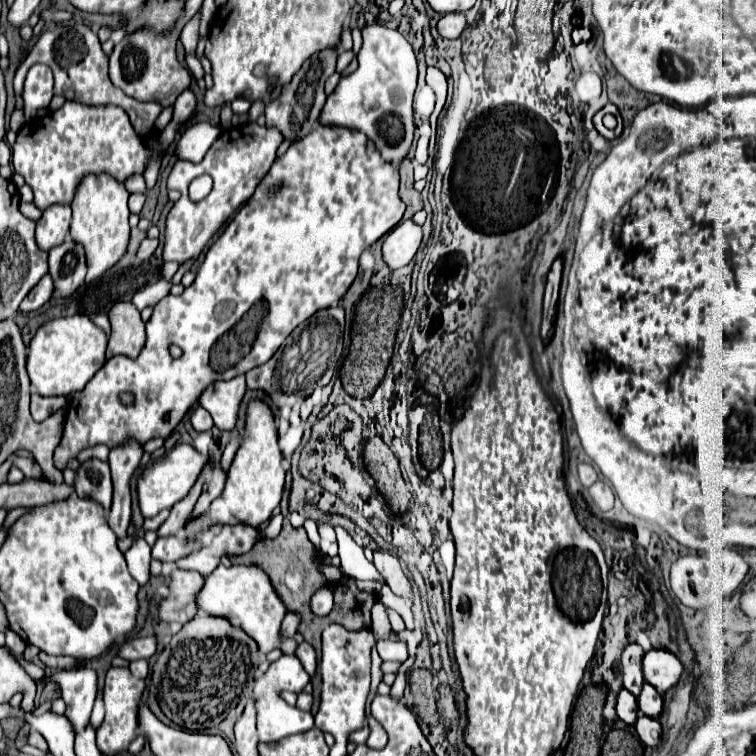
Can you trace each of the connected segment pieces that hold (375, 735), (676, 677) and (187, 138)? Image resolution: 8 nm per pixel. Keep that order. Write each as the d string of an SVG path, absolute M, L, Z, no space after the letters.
M367 716L367 724L371 726L371 736L367 740L367 746L371 746L371 748L383 748L387 744L387 734L377 724L377 720L373 720L373 716Z
M649 650L643 658L645 680L657 688L659 694L665 694L683 678L683 664L679 658L667 650Z
M193 122L183 130L181 138L177 140L175 156L197 164L199 160L203 160L203 156L207 154L211 144L219 138L219 134L221 134L219 126L213 126L209 122Z

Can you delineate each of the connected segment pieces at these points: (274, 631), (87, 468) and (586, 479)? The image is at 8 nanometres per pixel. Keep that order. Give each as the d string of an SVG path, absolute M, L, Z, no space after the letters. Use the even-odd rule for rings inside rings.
M221 564L207 576L205 586L197 596L197 606L199 610L209 612L213 616L229 618L229 622L233 626L243 628L259 644L259 648L271 648L271 650L277 648L283 654L295 656L297 642L281 634L281 622L283 616L287 614L287 606L283 604L283 600L279 600L279 594L275 592L271 580L267 580L267 574L259 566L225 568Z
M97 458L83 462L77 470L75 492L81 498L89 498L89 500L99 502L103 506L103 510L107 512L107 508L111 508L111 492L113 492L109 464L101 462Z
M579 464L579 480L581 480L583 486L589 488L597 478L599 476L597 476L597 472L595 472L595 468L591 464Z

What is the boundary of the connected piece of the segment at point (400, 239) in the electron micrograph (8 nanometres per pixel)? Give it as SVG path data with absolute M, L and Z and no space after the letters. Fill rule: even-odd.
M413 220L399 222L383 242L383 258L391 268L409 264L423 240L423 228Z

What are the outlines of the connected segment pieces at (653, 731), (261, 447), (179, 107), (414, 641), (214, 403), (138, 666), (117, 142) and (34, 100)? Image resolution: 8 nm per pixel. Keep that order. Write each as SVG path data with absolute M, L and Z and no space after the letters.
M639 712L639 718L635 722L635 730L637 730L641 742L647 746L657 746L661 742L661 724L655 718L645 716L643 712Z
M253 400L247 410L247 436L243 438L241 448L237 450L235 460L229 468L225 490L203 516L197 516L185 524L183 528L185 538L193 540L201 532L227 524L247 524L259 528L263 522L271 518L271 512L279 506L283 494L283 482L285 482L285 470L281 468L281 450L277 446L273 414L267 404Z
M183 90L177 96L177 100L175 100L175 114L173 114L173 120L177 122L177 126L181 126L181 122L185 122L193 114L195 106L197 106L197 98L195 98L195 94L191 90Z
M405 630L405 632L395 632L395 640L407 640L409 644L409 656L413 658L417 648L419 648L419 642L421 642L421 634L419 630Z
M237 376L229 382L215 382L201 394L199 404L211 414L219 430L229 432L237 424L237 414L245 390L247 390L245 376Z
M135 660L135 662L131 662L129 670L131 670L131 674L135 678L143 678L145 680L149 676L149 664L147 664L147 660Z
M67 100L51 116L47 114L31 120L19 130L11 162L15 172L33 188L35 206L45 210L53 204L71 204L83 176L99 176L105 172L115 180L125 182L127 176L143 174L153 154L165 156L167 150L155 152L155 144L147 144L147 140L131 128L131 120L123 108L111 104L87 106Z
M35 64L25 80L23 100L25 100L25 118L31 120L37 116L39 108L47 108L53 98L53 80L51 68L45 64Z

